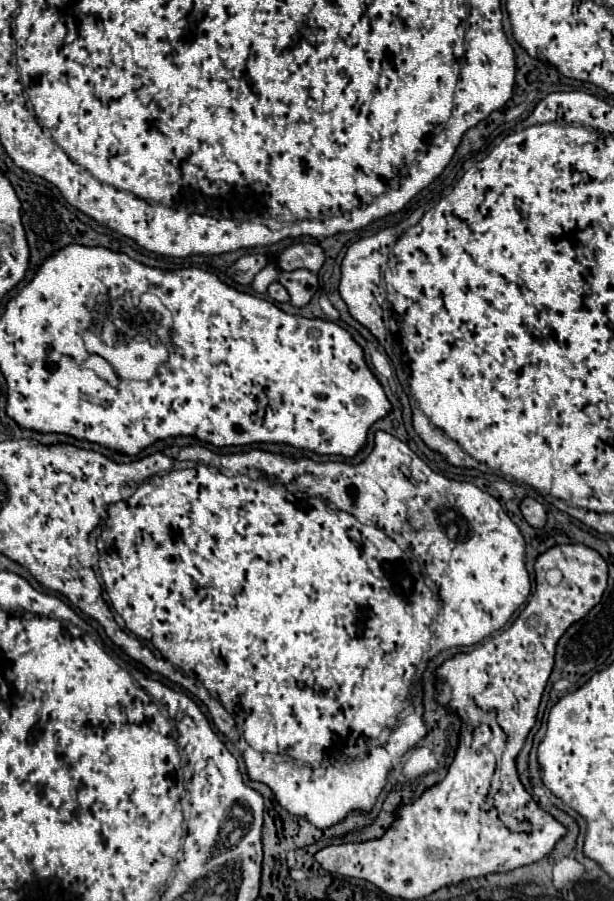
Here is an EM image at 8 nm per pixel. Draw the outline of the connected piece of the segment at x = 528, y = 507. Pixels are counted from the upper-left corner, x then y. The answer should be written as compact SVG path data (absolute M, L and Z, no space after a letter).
M526 496L522 502L520 502L520 512L522 516L526 518L526 522L534 528L542 528L546 524L546 510L542 508L540 502L536 502L534 498Z

